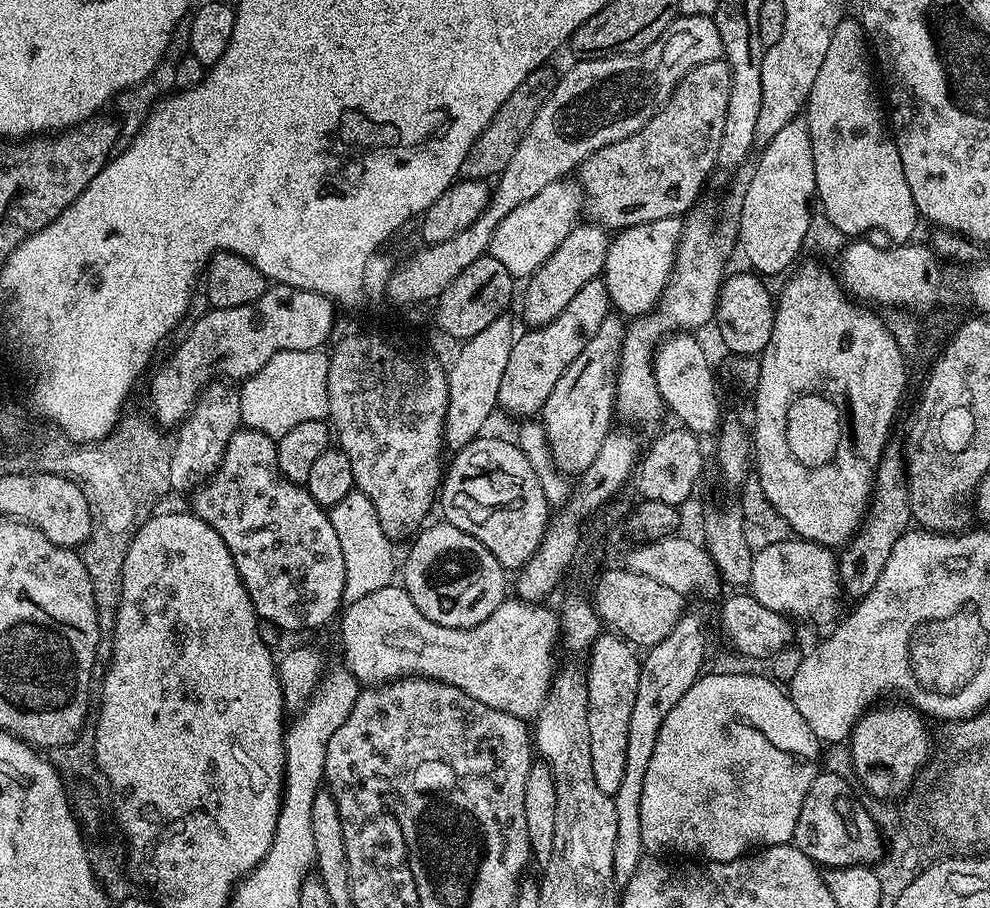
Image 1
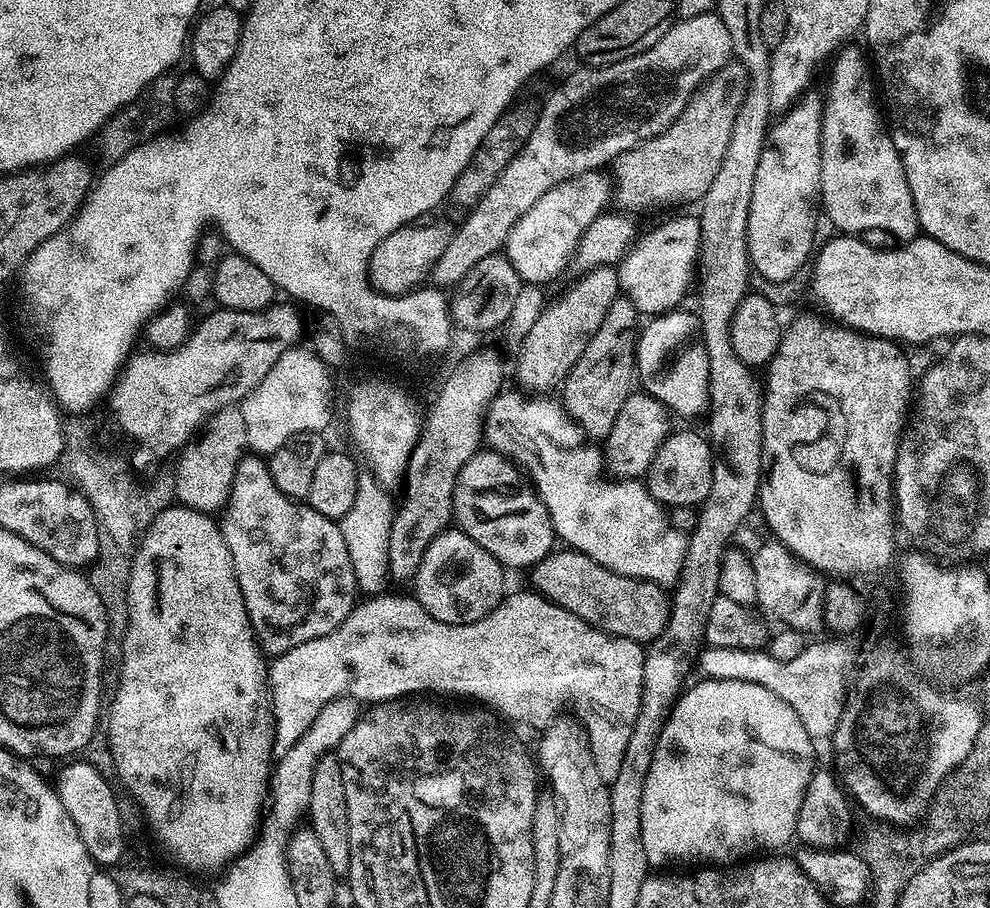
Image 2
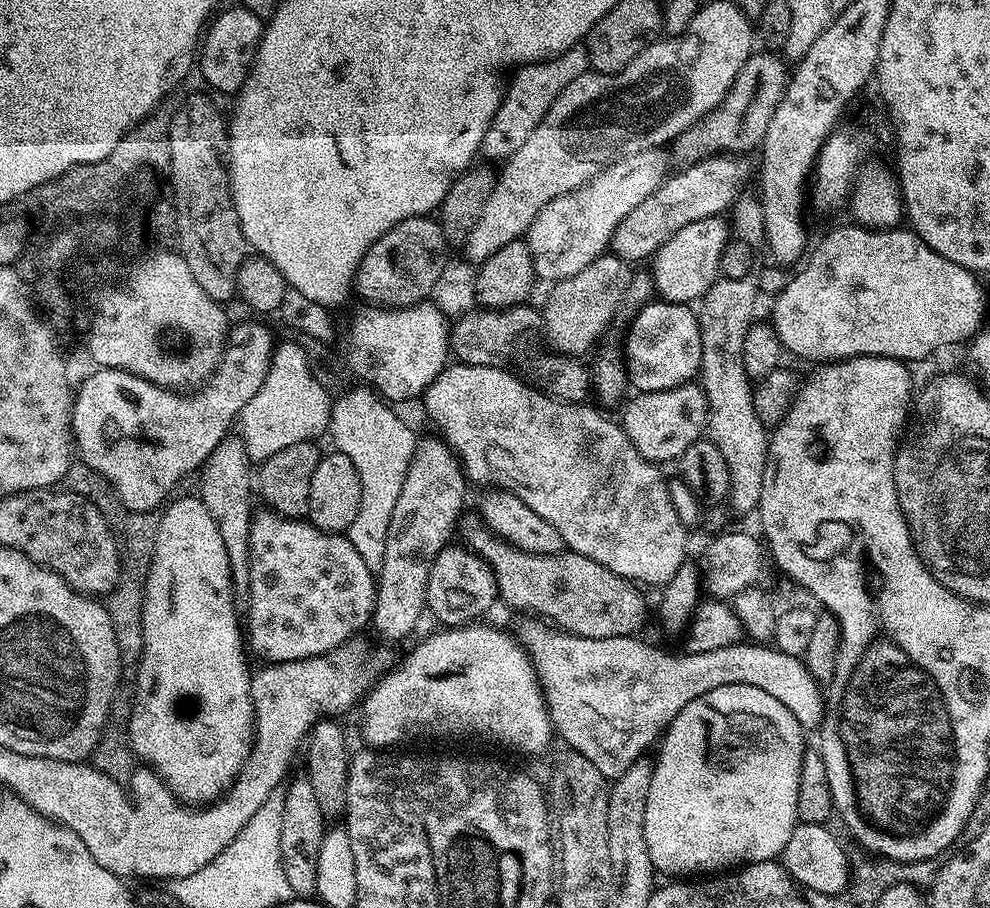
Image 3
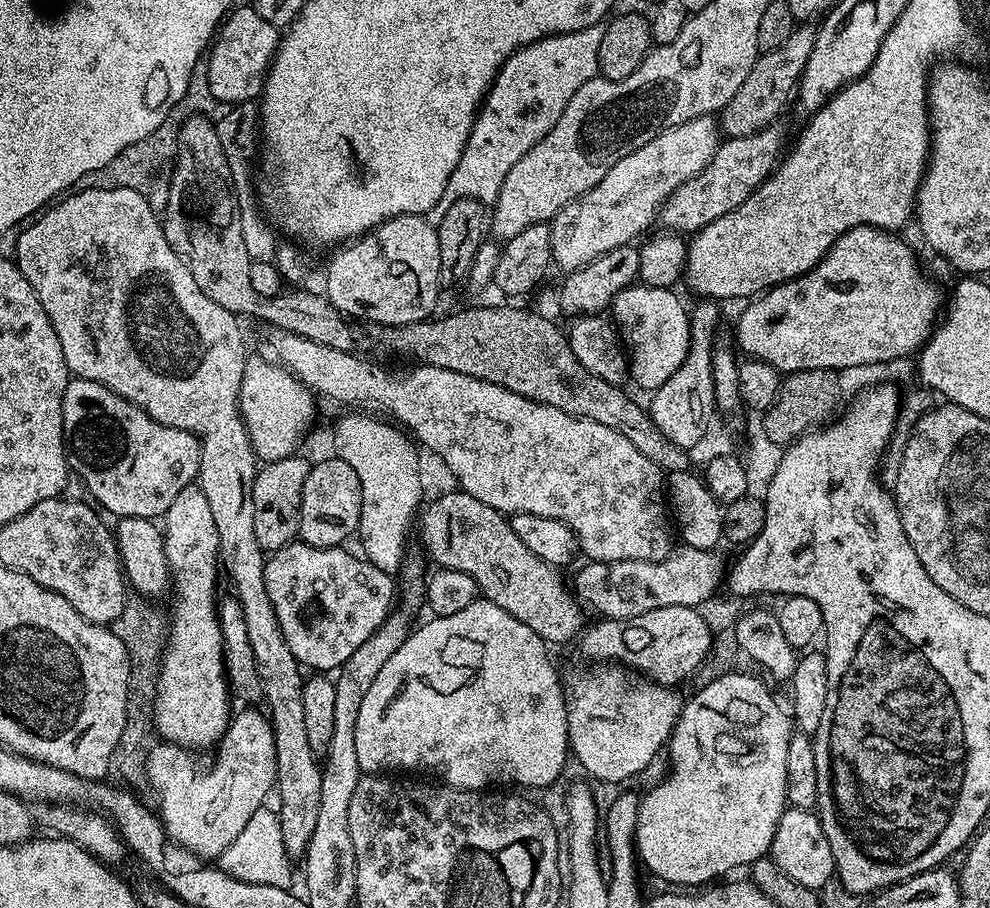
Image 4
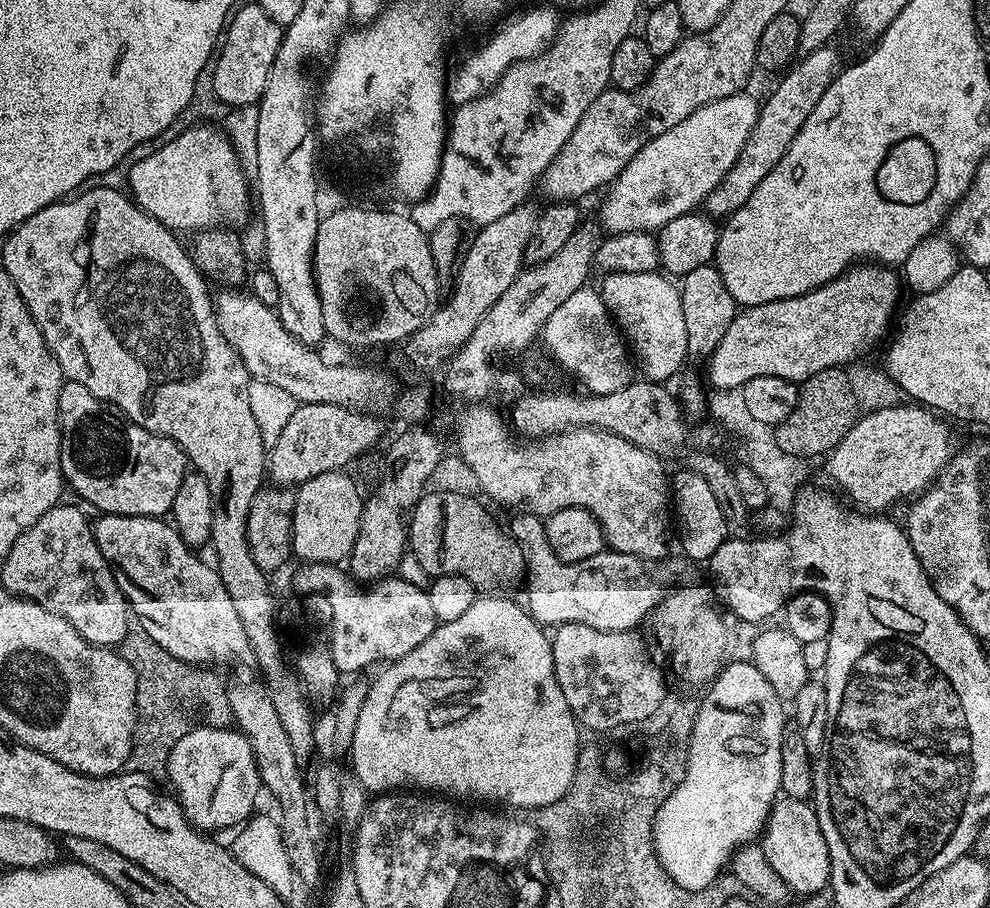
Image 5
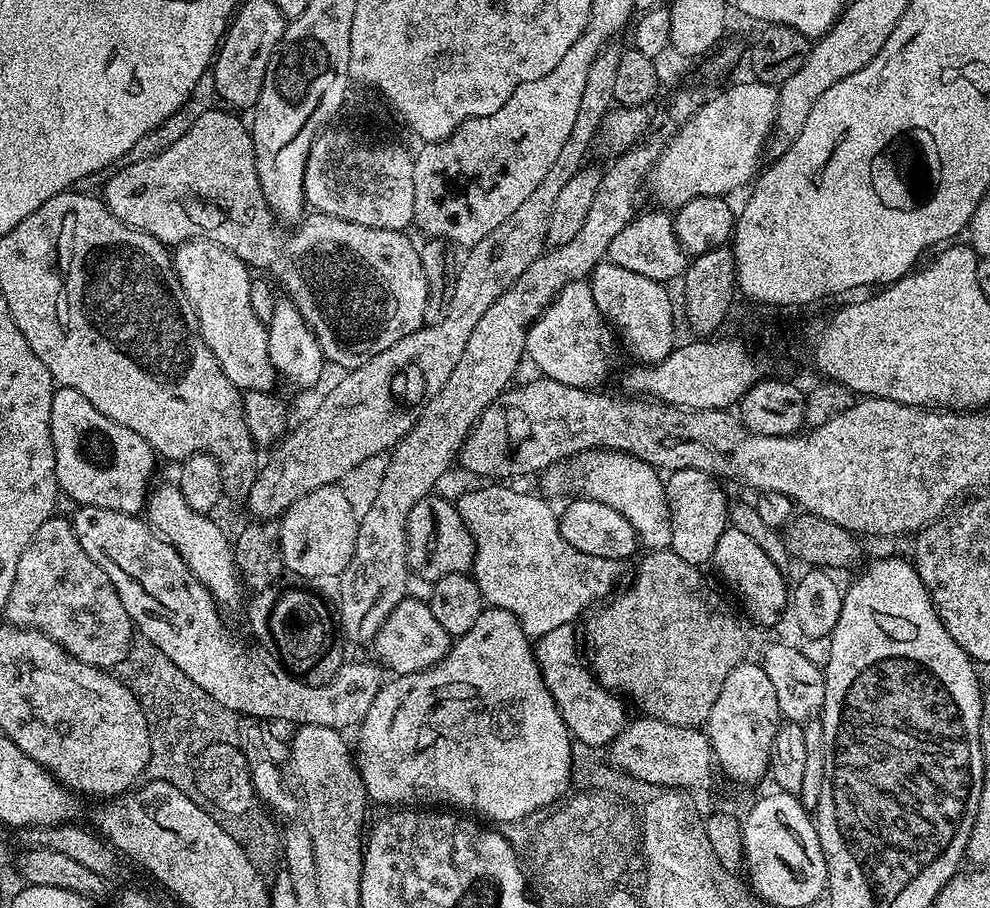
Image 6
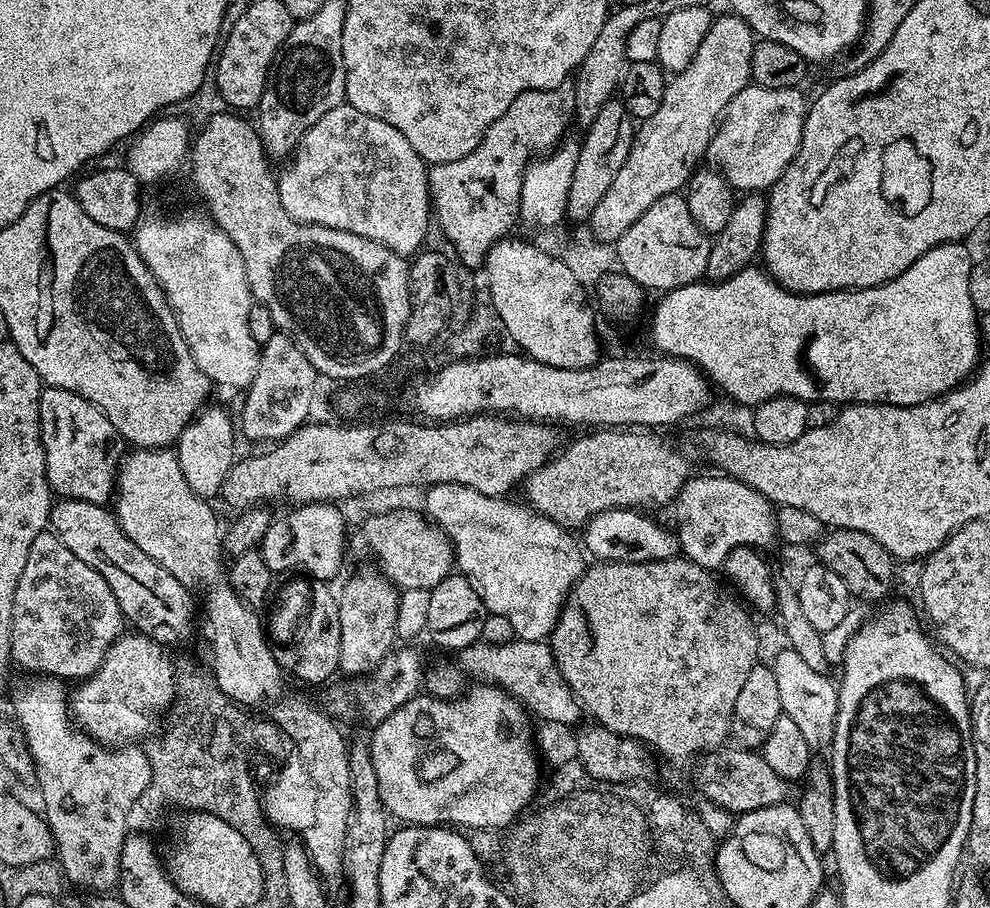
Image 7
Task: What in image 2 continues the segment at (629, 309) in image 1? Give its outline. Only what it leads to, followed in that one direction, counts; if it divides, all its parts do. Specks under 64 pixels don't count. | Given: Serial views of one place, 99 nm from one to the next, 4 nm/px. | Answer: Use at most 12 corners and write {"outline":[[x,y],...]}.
{"outline":[[676,216],[618,265],[645,317],[679,309],[698,272],[700,222]]}

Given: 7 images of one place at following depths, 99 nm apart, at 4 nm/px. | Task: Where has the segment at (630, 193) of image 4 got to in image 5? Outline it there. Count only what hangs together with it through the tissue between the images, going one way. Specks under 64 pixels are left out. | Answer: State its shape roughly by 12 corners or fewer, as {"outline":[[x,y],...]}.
{"outline":[[743,91],[646,142],[607,189],[603,231],[699,209],[758,122]]}

